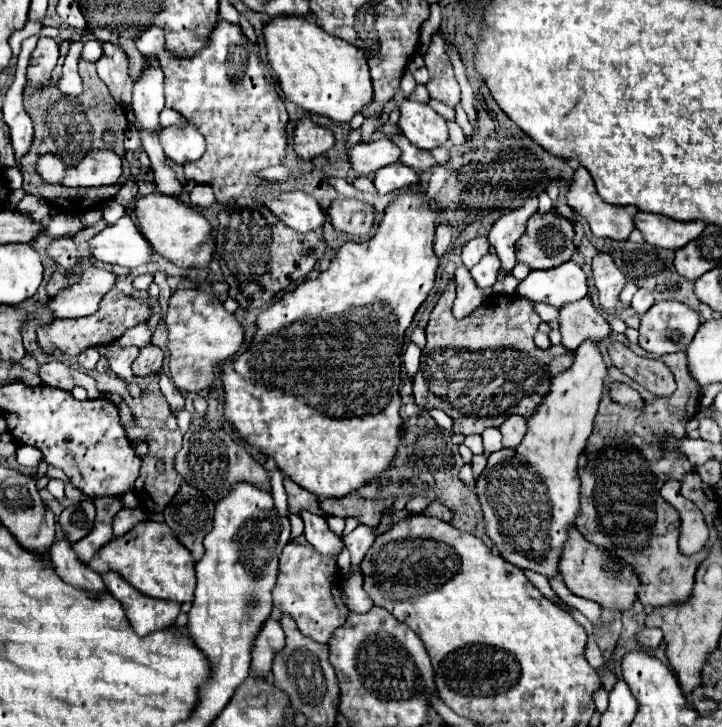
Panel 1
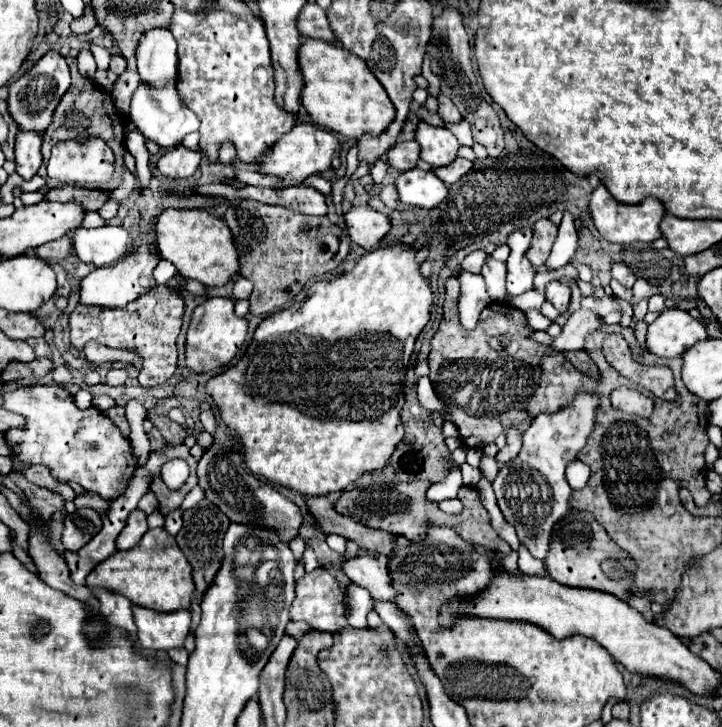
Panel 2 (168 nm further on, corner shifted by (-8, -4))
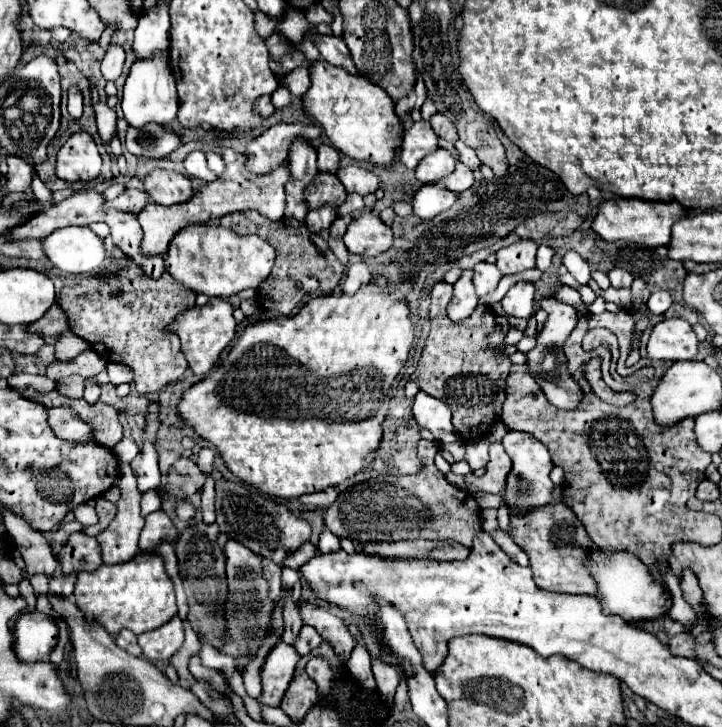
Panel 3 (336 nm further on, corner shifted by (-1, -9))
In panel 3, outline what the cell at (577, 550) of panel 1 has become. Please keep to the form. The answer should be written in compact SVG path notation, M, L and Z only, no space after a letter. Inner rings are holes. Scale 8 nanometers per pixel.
M553 502L549 506L539 506L537 510L511 512L509 522L511 538L529 556L529 566L533 570L533 580L541 590L563 592L563 594L591 594L597 596L595 580L583 566L587 550L593 546L583 524L563 502Z

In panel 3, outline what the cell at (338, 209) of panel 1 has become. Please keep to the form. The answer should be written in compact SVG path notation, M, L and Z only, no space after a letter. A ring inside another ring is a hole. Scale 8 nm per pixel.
M363 212L355 218L343 236L343 242L351 254L379 256L393 246L393 230L381 222L381 218Z

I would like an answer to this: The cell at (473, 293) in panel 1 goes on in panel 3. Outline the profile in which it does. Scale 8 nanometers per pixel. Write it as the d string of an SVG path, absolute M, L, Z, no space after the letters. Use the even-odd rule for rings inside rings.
M463 270L461 278L453 286L455 290L453 290L453 298L447 306L447 312L449 312L449 318L455 322L465 320L477 306L477 294L473 288L471 276L473 276L473 270Z

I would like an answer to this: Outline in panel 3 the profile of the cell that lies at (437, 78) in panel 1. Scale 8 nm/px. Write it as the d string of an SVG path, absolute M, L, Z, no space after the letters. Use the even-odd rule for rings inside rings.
M435 114L431 118L431 126L435 130L437 136L449 140L449 142L457 142L459 140L459 134L457 134L457 128L453 126L453 122L449 122L449 118L445 118L443 114Z

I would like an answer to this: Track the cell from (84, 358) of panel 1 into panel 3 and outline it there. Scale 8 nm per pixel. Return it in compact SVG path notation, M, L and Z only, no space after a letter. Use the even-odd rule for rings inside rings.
M71 375L62 379L57 384L57 390L60 394L72 399L83 397L85 379L81 376Z

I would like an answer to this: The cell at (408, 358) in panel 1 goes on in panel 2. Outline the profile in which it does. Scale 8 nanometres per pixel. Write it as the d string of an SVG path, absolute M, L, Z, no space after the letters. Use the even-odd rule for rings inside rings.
M424 375L418 379L418 401L422 407L430 409L430 411L436 411L436 413L444 413L444 403L440 401L440 397L434 393L432 389L432 383L430 379Z

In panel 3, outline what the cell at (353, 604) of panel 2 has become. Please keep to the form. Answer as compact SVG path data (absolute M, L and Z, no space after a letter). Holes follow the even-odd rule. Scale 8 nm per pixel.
M357 644L349 662L347 662L349 674L353 674L353 678L357 678L357 682L361 682L365 686L365 690L373 690L373 694L379 694L377 684L375 684L375 676L371 670L371 656L365 650L365 646Z

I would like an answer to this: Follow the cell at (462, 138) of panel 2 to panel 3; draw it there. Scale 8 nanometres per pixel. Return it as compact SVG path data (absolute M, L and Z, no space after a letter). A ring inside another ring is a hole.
M457 142L455 144L457 146L457 150L459 150L459 154L461 154L461 162L463 164L467 164L471 170L479 170L481 168L481 160L477 158L477 154L475 154L475 150L471 150L465 142Z

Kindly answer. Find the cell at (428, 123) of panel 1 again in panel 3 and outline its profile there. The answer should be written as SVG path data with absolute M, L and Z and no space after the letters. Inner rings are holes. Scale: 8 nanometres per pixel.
M441 148L441 150L437 150L421 160L421 164L415 170L417 180L423 184L427 184L427 182L437 184L437 182L441 182L441 178L449 176L455 170L455 164L457 162L453 160L453 156Z

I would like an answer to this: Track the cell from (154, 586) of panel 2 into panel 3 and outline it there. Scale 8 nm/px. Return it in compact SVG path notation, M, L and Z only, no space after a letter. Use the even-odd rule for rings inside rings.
M137 554L131 562L117 564L117 566L107 566L103 564L95 572L79 572L77 582L75 582L75 604L77 608L85 614L85 620L97 622L103 626L113 638L123 630L131 630L135 634L143 634L149 630L155 630L169 622L177 614L177 604L175 604L175 592L173 592L173 582L165 572L163 558L159 554Z

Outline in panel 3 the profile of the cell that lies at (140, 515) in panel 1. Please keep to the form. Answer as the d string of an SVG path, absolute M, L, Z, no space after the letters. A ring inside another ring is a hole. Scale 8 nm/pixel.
M125 462L119 464L119 478L117 478L115 484L121 490L121 498L117 502L119 512L117 512L115 520L109 524L109 528L97 536L97 542L101 546L103 564L123 564L123 562L129 562L133 558L133 554L139 552L137 542L139 542L139 532L143 528L143 516L141 516L141 510L139 510L141 492L137 490L137 478L135 478L135 474L133 474L129 464L125 464Z

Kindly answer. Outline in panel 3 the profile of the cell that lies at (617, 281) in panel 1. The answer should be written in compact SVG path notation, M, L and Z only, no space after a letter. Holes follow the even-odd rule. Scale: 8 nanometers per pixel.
M613 268L609 272L609 280L611 280L613 288L629 288L633 282L633 276L623 268Z

